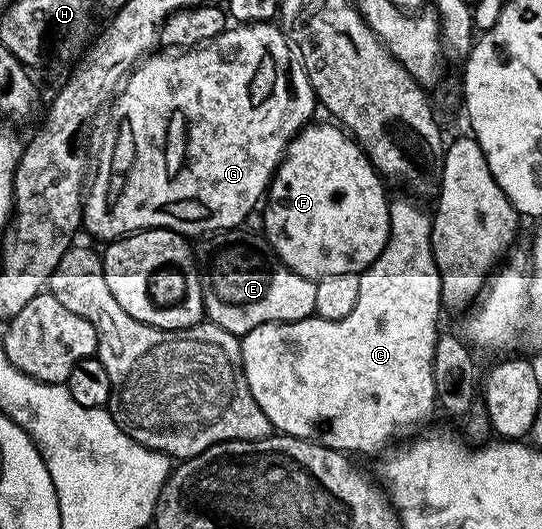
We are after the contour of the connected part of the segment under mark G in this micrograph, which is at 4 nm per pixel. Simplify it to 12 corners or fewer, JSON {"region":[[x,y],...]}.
{"region":[[282,28],[148,56],[82,228],[210,235],[264,200],[315,92]]}

